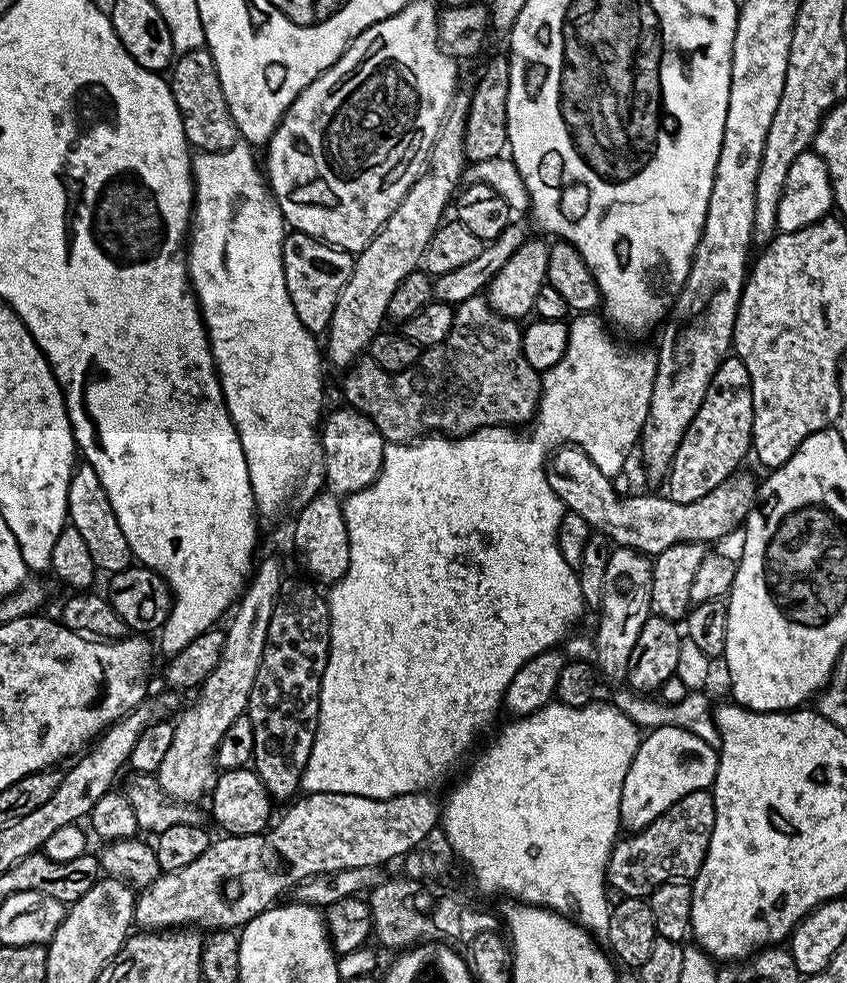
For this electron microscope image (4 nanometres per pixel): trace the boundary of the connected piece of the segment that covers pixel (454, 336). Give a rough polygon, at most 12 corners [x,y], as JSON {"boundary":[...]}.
{"boundary":[[483,295],[405,372],[344,400],[388,444],[527,425],[541,373]]}

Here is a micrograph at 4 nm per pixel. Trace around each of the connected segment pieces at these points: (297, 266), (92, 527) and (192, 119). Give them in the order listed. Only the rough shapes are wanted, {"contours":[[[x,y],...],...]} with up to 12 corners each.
{"contours":[[[305,232],[285,235],[294,314],[327,333],[356,256]],[[94,466],[70,478],[68,524],[101,573],[133,567]],[[207,47],[177,55],[170,83],[193,149],[240,132]]]}

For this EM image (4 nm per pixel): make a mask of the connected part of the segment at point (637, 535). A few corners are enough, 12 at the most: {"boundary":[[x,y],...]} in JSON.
{"boundary":[[575,446],[546,471],[567,511],[649,558],[708,546],[747,520],[757,481],[740,470],[689,504],[619,496]]}

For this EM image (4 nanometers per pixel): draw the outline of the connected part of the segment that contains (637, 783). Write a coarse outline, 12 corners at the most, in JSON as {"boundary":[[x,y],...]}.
{"boundary":[[674,725],[641,739],[621,825],[641,832],[716,783],[717,749]]}

